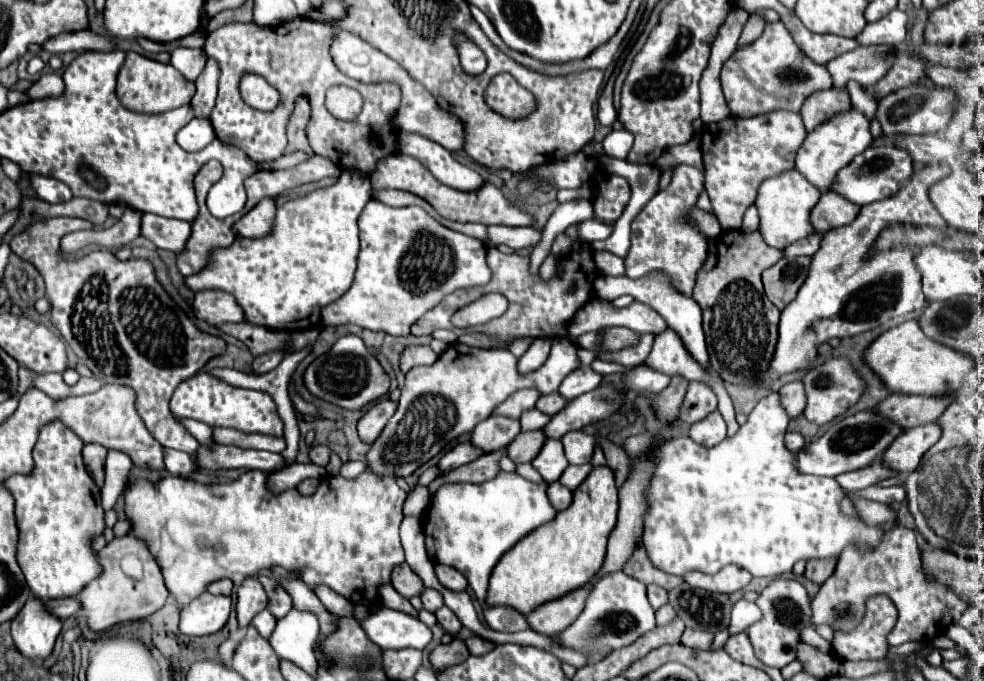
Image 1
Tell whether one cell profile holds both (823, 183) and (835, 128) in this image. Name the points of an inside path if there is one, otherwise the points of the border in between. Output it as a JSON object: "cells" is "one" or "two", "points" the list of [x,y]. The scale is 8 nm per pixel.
{"cells":"one","points":[[826,147]]}

